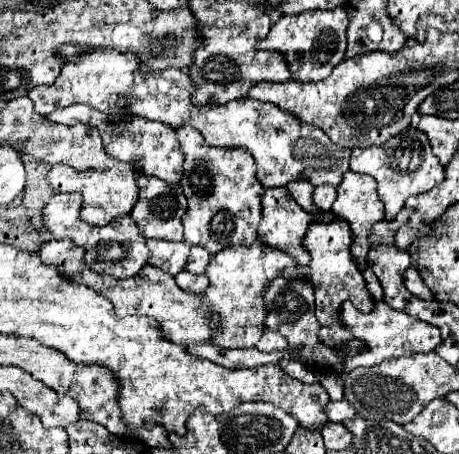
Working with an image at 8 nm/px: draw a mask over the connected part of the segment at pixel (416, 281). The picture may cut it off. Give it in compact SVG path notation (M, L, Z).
M409 267L407 273L405 273L405 285L407 285L407 289L409 289L413 295L417 295L417 297L421 297L421 299L425 301L434 300L433 293L425 287L423 279L415 273L413 267Z

